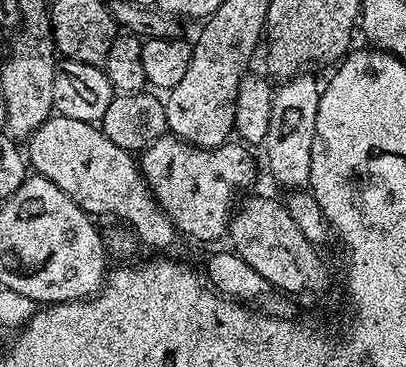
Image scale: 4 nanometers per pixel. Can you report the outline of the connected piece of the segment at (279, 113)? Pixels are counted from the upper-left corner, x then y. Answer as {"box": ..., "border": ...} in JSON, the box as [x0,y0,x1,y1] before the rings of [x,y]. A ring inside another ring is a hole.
{"box":[261,73,320,189],"border":[[[296,73],[274,88],[269,129],[266,130],[261,151],[267,154],[267,167],[271,175],[287,189],[303,189],[311,182],[311,150],[317,133],[317,109],[320,84],[315,84],[311,73]]]}

